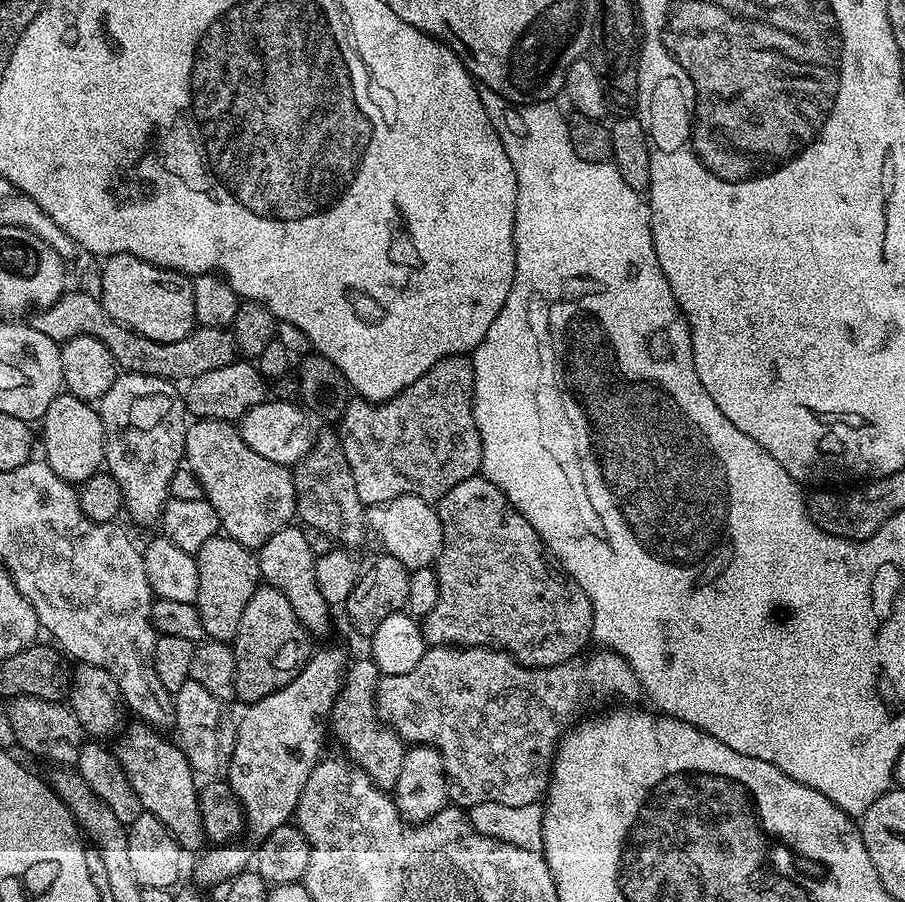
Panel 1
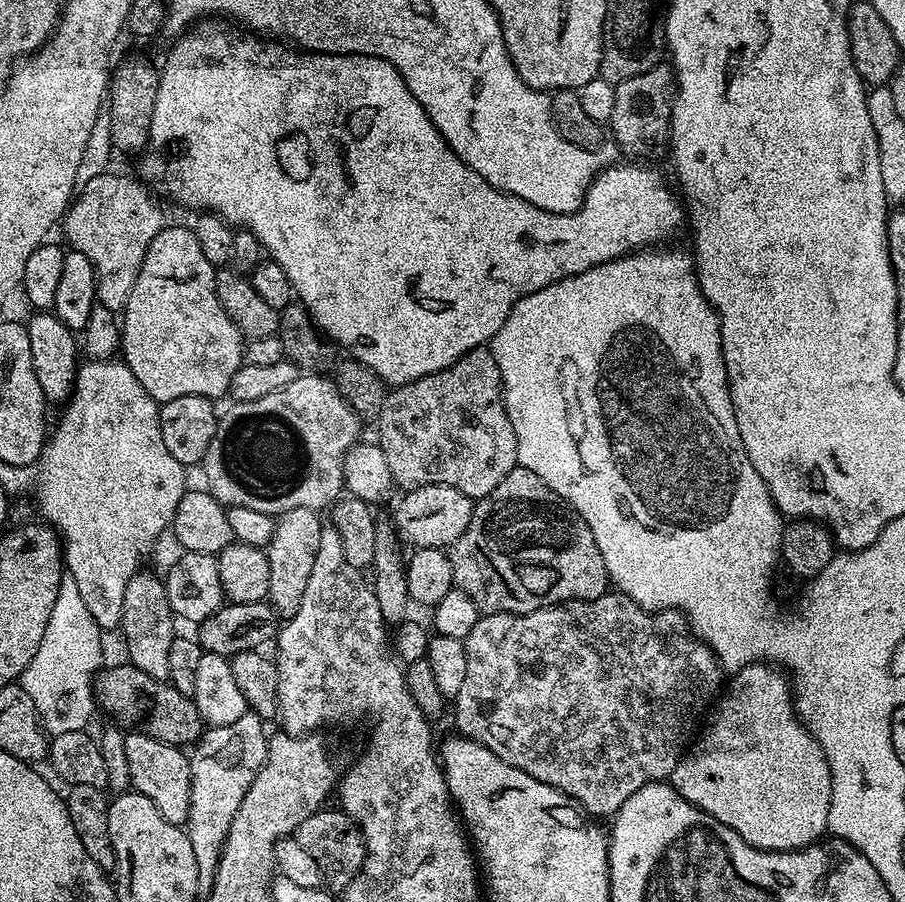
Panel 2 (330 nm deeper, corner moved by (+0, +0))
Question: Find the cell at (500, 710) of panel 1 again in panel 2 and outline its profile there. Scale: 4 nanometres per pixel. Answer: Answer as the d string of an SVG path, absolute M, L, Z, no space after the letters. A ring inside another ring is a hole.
M609 590L593 600L565 600L563 604L553 604L550 608L539 608L533 612L490 612L481 615L474 630L470 630L464 645L467 656L466 682L462 682L462 690L454 698L456 724L460 727L457 729L469 739L477 740L482 746L489 748L507 764L538 778L544 784L554 786L560 792L565 792L592 818L611 817L624 805L626 798L630 798L630 794L642 790L642 786L664 782L671 777L676 763L685 751L684 740L693 739L697 731L696 719L703 714L708 703L708 707L713 703L721 687L722 669L716 656L693 632L684 613L677 612L674 608L665 608L655 614L645 612L631 598L622 596L615 590Z

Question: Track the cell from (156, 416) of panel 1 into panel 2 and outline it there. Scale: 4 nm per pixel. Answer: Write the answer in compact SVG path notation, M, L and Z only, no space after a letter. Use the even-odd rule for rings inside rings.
M147 570L136 572L126 586L126 598L122 598L120 628L124 632L124 644L128 647L127 659L138 670L142 670L142 674L150 674L150 678L155 680L168 680L170 646L178 635L175 623L177 621L163 579Z

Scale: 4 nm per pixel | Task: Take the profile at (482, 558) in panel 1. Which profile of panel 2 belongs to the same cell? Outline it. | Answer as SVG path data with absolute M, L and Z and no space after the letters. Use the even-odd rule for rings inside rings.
M519 466L506 474L489 496L475 501L466 530L453 542L447 555L452 563L453 585L470 594L484 614L522 614L563 604L565 600L593 600L610 588L606 562L602 562L602 554L588 523L573 512L563 498L554 494L538 474Z

